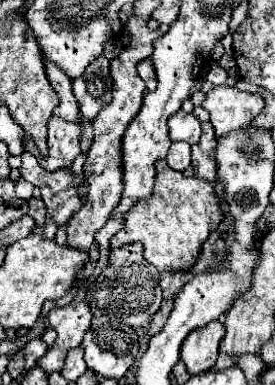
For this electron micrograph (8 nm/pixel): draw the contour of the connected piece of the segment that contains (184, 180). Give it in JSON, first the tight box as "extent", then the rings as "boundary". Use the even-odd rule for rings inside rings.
{"extent":[111,159,223,271],"boundary":[[[159,159],[151,199],[139,201],[127,211],[123,229],[113,235],[111,247],[139,241],[145,247],[145,259],[153,263],[157,271],[185,271],[195,263],[203,241],[211,231],[215,231],[221,219],[223,211],[219,207],[211,181],[171,171],[167,161]]]}

